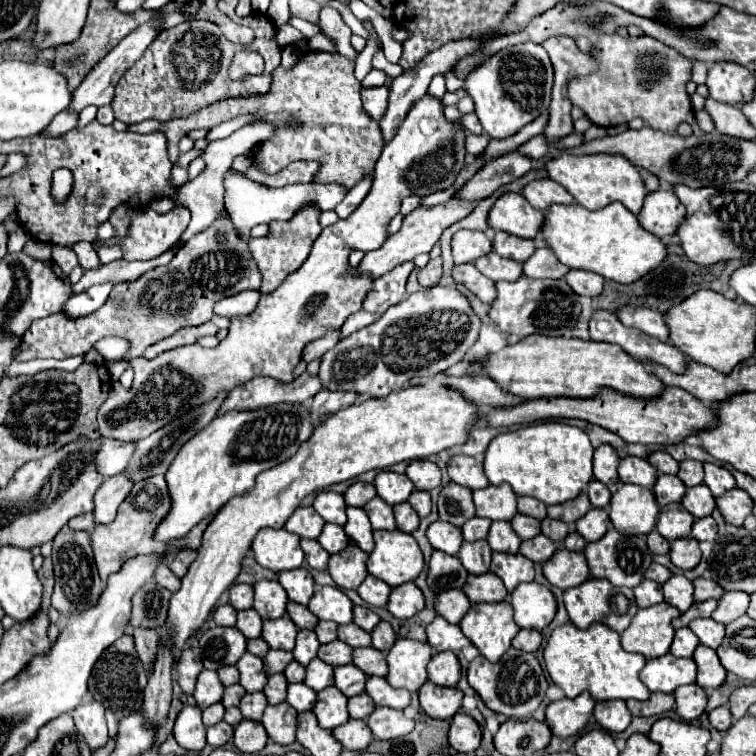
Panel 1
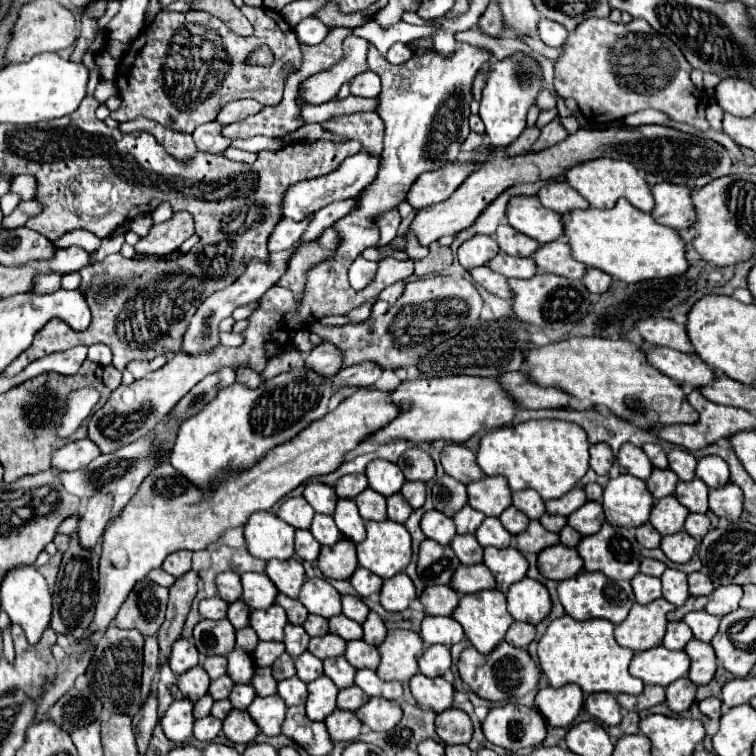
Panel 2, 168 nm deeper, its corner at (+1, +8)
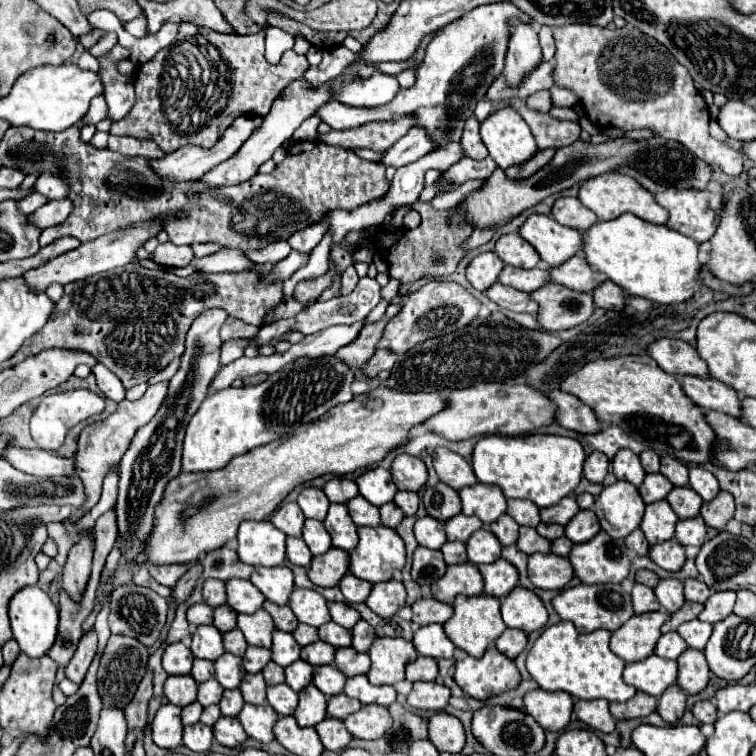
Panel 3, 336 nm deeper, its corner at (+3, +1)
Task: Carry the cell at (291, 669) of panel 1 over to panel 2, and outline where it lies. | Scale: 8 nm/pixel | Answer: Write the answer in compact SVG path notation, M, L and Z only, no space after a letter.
M287 652L281 654L277 658L277 662L273 664L273 676L275 676L275 680L285 680L285 678L295 676L295 662Z

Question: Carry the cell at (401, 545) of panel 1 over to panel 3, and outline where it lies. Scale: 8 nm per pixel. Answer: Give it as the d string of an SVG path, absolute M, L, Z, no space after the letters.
M359 527L359 545L349 553L349 571L369 583L393 579L405 565L405 545L395 529Z

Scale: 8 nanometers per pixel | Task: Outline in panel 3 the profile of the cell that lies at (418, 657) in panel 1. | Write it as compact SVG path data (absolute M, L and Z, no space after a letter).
M375 639L369 647L371 669L367 673L369 683L373 685L395 685L405 679L407 663L417 659L415 647L405 639Z

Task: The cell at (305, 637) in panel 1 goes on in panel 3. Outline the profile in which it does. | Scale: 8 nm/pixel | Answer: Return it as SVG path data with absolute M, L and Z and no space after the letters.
M273 631L273 645L271 645L271 659L281 665L281 667L287 667L289 663L297 661L299 659L299 651L301 647L295 643L293 635L291 633L285 633L285 631Z

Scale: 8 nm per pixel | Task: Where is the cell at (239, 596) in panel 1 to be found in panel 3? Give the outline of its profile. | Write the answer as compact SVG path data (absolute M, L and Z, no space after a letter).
M209 579L203 583L203 601L211 607L219 607L227 601L227 593L225 593L225 583L217 581L217 579Z

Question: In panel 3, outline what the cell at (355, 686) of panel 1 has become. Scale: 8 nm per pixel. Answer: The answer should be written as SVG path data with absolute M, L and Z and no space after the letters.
M323 665L323 667L315 667L313 669L313 685L327 697L337 695L343 691L347 677L341 675L339 669L335 669L333 665Z

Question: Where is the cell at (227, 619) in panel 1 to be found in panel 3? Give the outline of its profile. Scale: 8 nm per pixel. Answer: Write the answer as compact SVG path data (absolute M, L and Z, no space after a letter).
M205 603L191 605L187 609L187 621L193 625L209 625L209 623L213 623L213 609Z

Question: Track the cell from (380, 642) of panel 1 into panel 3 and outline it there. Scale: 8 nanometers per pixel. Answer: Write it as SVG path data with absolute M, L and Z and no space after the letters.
M359 619L355 623L355 627L351 629L351 635L353 635L353 643L351 643L353 649L357 649L361 653L367 653L367 649L373 645L373 639L375 639L373 627L363 619Z

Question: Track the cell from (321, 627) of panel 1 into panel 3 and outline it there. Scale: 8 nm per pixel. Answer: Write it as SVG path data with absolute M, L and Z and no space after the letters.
M299 623L299 625L297 625L297 629L293 631L293 637L295 637L295 641L297 641L301 647L305 647L305 645L309 645L309 643L313 643L313 641L319 639L319 637L317 637L317 629L315 629L315 627L309 627L309 625L305 625L305 623Z

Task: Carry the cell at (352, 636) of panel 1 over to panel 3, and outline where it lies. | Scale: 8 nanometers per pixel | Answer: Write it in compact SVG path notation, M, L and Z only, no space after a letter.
M333 621L321 625L319 629L319 639L325 643L331 643L333 647L349 647L351 645L351 633L347 629L343 629L341 625L335 625Z

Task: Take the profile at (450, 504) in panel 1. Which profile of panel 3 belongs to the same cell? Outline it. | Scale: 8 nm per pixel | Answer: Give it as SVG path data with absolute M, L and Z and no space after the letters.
M441 481L435 487L425 489L423 505L427 509L427 515L431 515L433 519L437 519L441 523L445 523L447 519L461 513L459 493Z

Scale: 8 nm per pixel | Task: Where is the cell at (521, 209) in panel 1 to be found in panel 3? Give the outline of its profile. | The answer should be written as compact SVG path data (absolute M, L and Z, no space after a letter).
M531 215L519 233L551 267L559 267L569 257L583 251L583 235L571 227L559 225L549 215Z

